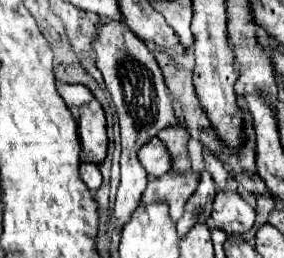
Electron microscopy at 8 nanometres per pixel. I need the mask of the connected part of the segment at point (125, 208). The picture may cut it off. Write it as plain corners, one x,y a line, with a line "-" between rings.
105,21
99,27
95,53
97,53
97,69
103,73
105,85
119,113
123,151
121,151
121,183
113,213
119,225
125,225
131,213
137,209
141,193
145,191
145,169
139,163
137,153
141,145
151,141
163,127
175,123
175,109
169,99
165,79
155,57
151,55
147,45
139,41
139,37
135,37
135,33
131,33
123,23

